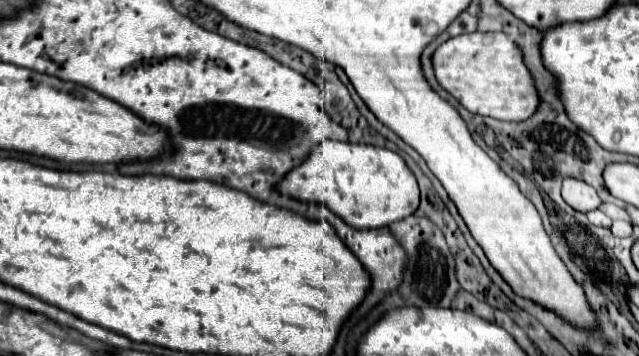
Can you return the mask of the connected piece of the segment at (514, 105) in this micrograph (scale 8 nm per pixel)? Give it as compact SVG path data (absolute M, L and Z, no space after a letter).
M467 33L451 37L433 51L431 65L437 83L471 113L499 121L523 121L535 113L539 99L533 79L513 39L503 33Z

